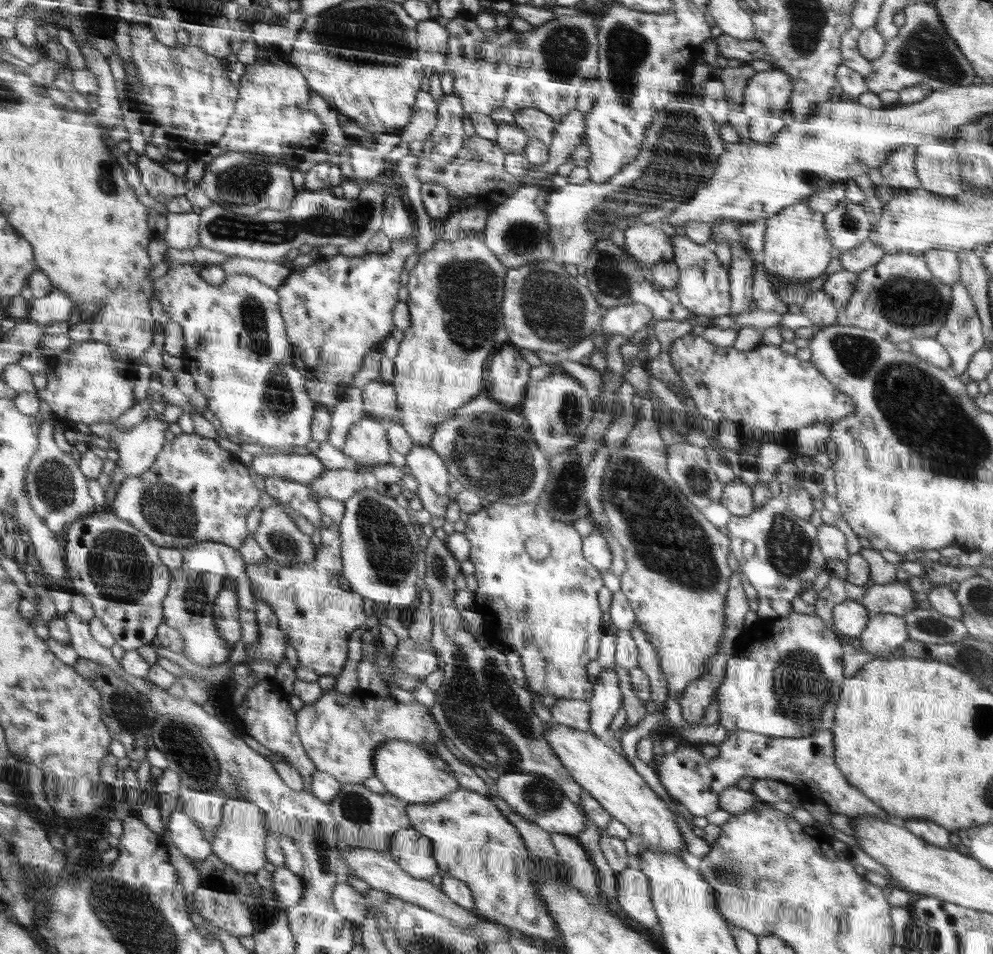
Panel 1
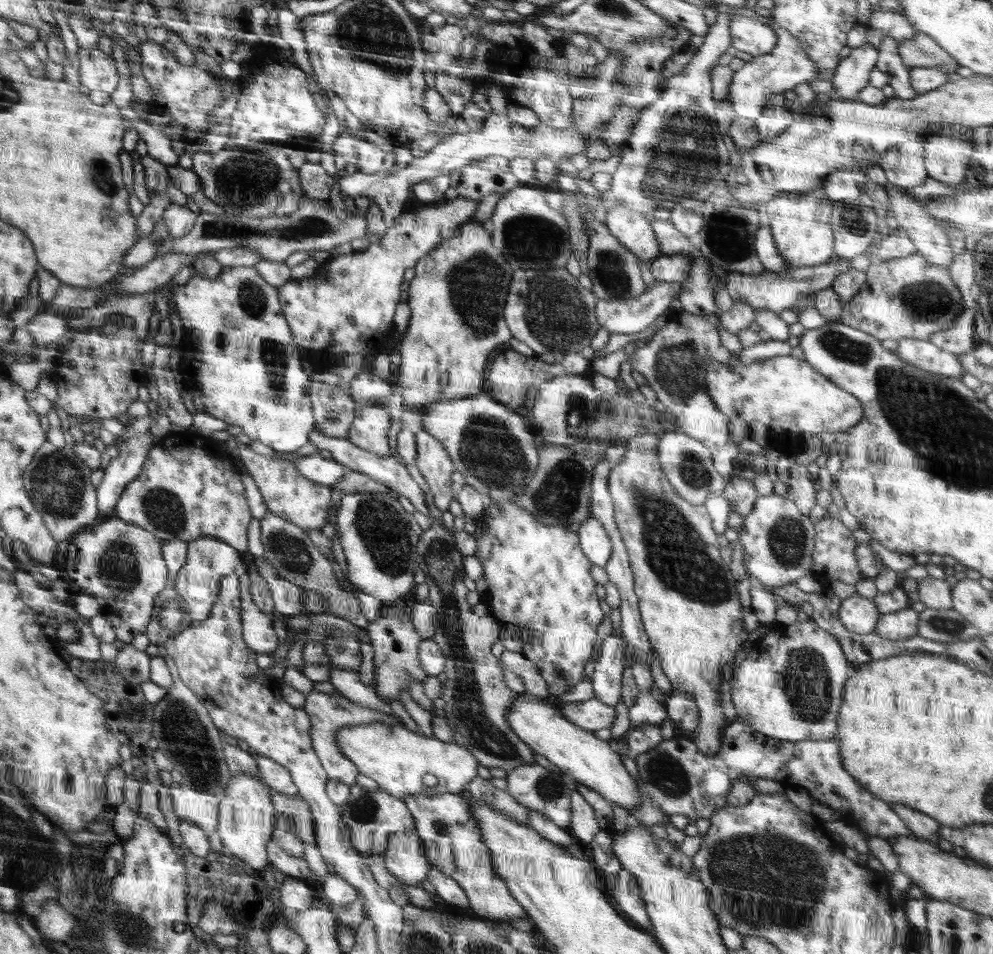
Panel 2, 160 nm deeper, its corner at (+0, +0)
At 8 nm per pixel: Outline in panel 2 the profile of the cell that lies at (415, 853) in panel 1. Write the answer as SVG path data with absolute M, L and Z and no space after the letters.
M414 831L392 834L383 853L387 870L404 884L420 884L432 867L425 855L425 846Z

